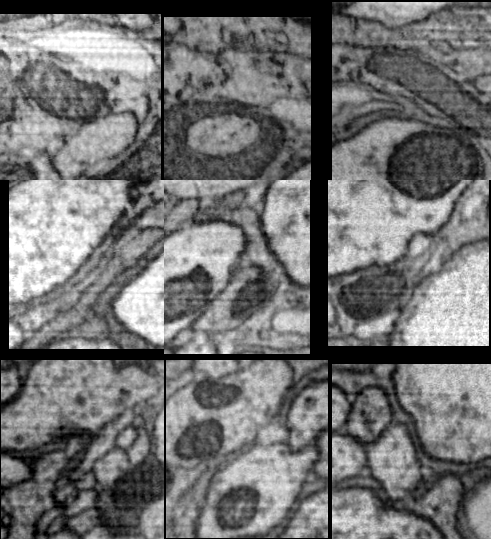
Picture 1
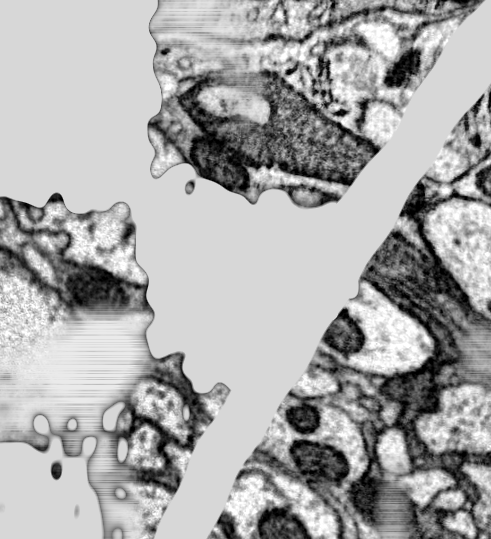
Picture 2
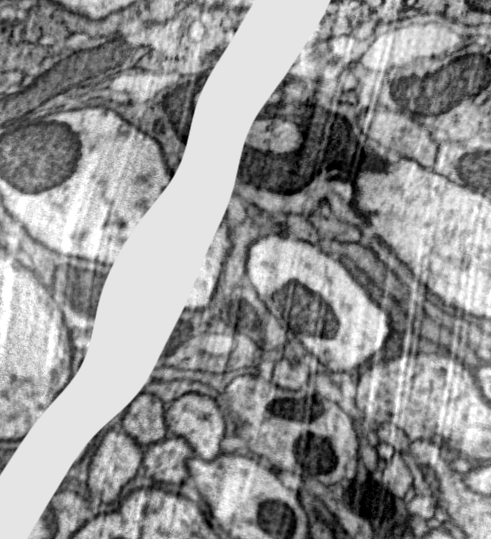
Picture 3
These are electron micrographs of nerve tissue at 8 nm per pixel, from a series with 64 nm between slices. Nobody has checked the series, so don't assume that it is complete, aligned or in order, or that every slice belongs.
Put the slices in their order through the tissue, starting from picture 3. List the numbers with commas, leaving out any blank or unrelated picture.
3, 1, 2

